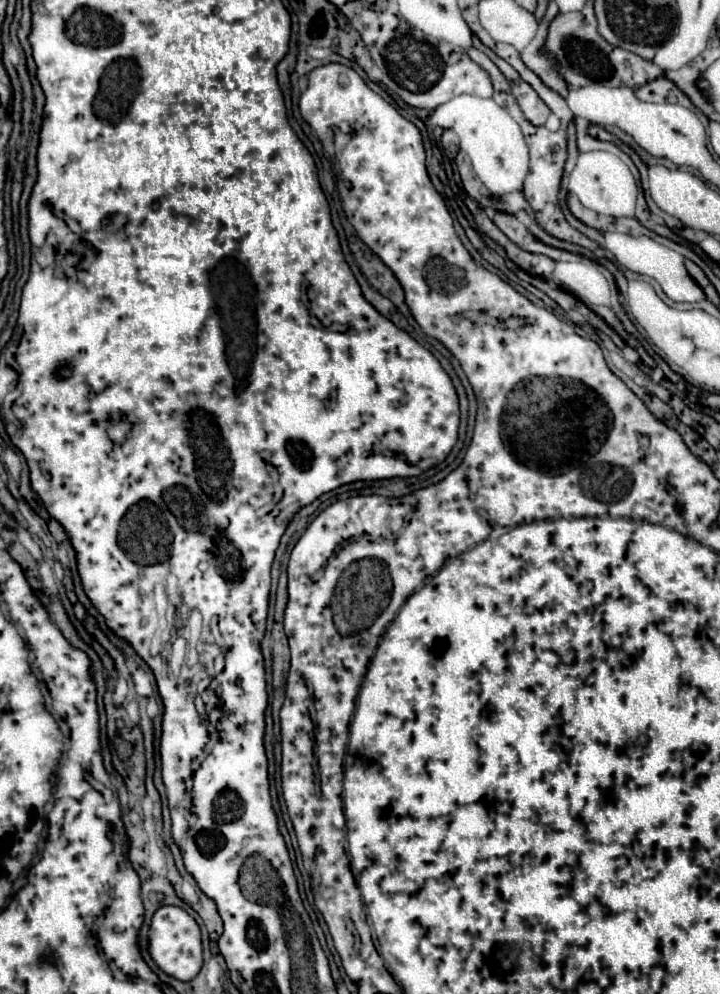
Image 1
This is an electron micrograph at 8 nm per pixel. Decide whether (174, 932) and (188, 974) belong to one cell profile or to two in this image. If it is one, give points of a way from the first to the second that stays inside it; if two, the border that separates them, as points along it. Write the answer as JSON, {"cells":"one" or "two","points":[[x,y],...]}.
{"cells":"one","points":[[169,942],[170,955],[172,967]]}

